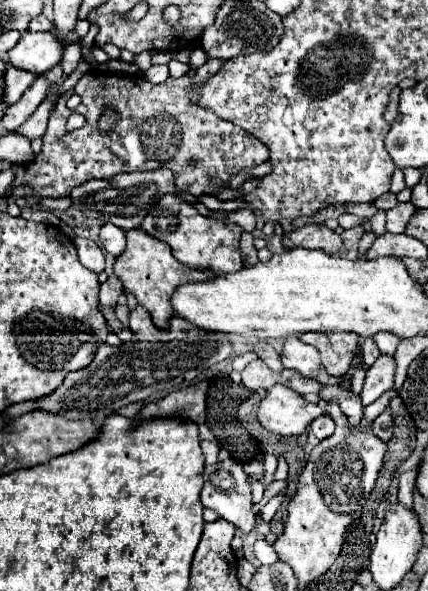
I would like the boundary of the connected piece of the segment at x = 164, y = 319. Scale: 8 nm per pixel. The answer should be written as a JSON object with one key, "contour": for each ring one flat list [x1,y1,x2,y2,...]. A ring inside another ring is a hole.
{"contour":[[134,228,134,230,126,232,126,238,128,238,128,246,122,252,122,256,116,258,114,274,122,280,124,290,130,290,138,298,138,302,150,312,152,322,158,328,166,328,170,324,170,318,174,316,174,310,172,310,172,304,170,304,172,292,186,282,212,280,212,278,216,278,216,274,210,272,210,270,202,272,202,270,190,268,186,264,180,264,178,260,174,260,168,244,152,240,152,236,146,236,146,232,142,232,140,228]]}

